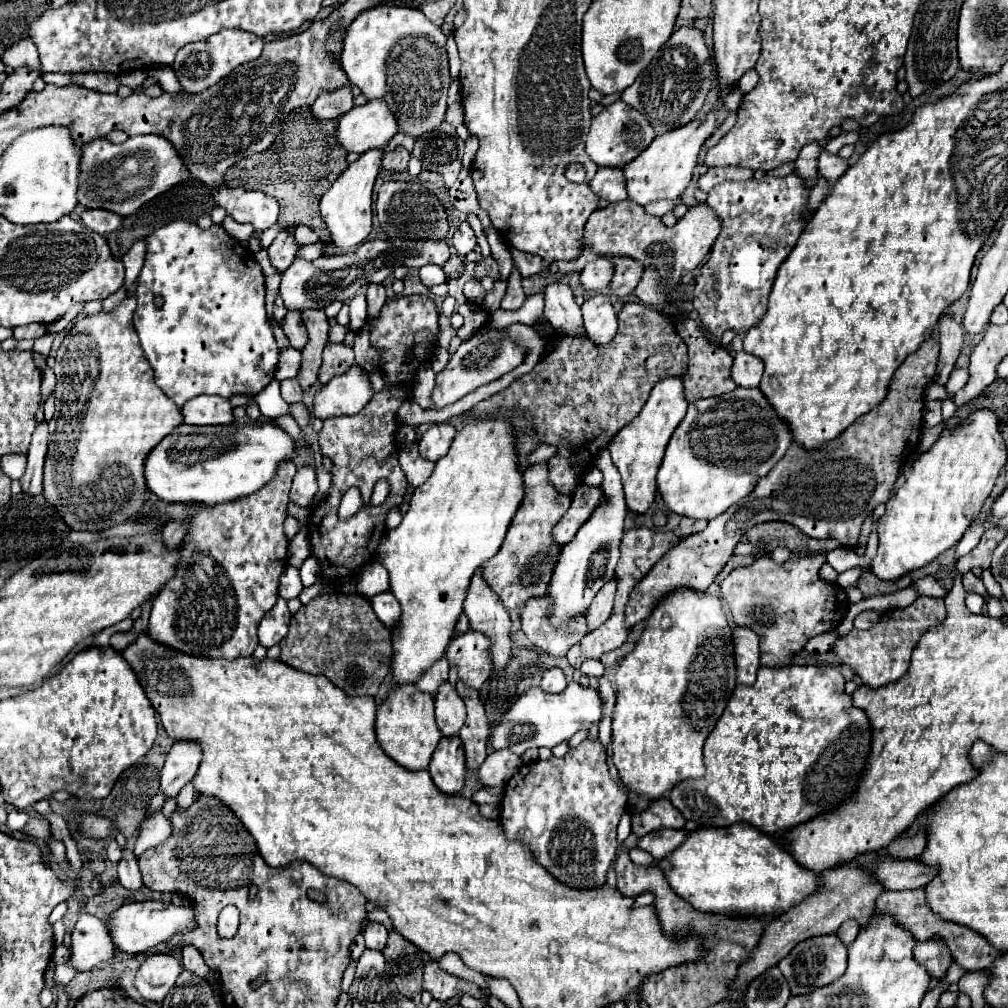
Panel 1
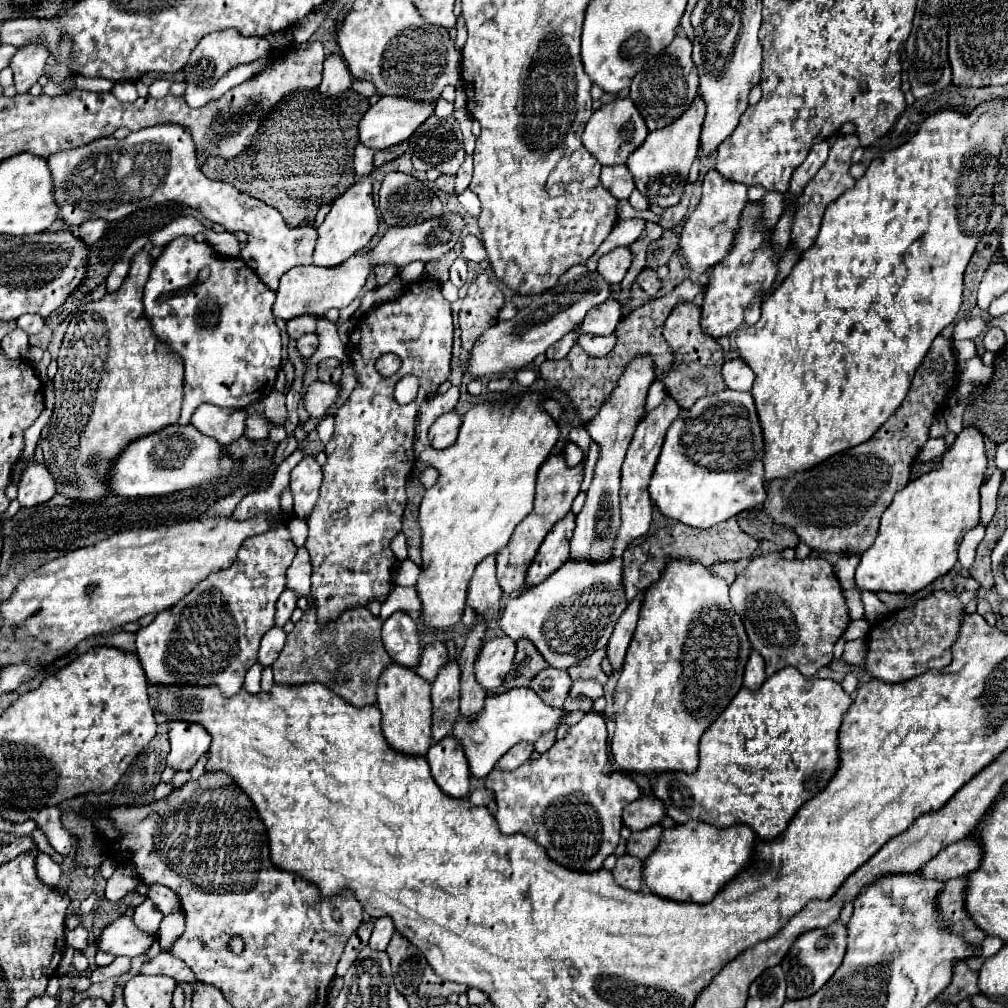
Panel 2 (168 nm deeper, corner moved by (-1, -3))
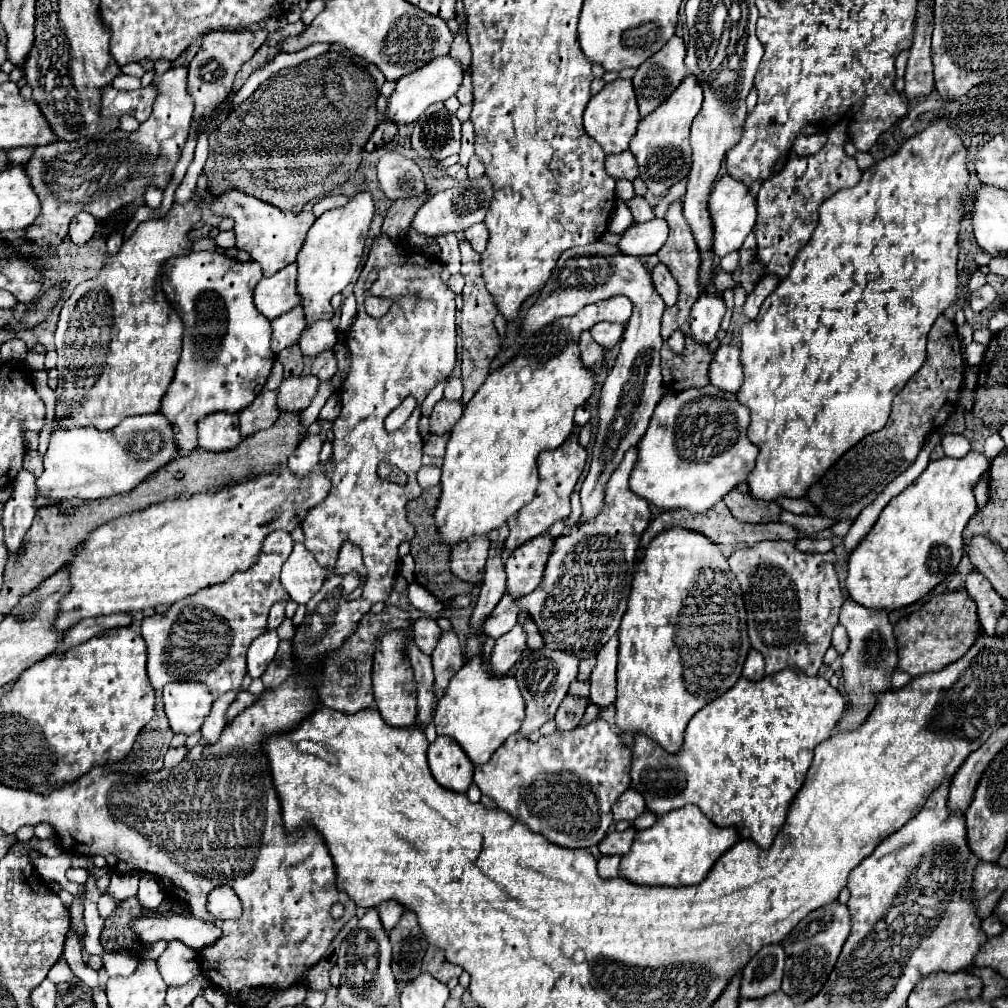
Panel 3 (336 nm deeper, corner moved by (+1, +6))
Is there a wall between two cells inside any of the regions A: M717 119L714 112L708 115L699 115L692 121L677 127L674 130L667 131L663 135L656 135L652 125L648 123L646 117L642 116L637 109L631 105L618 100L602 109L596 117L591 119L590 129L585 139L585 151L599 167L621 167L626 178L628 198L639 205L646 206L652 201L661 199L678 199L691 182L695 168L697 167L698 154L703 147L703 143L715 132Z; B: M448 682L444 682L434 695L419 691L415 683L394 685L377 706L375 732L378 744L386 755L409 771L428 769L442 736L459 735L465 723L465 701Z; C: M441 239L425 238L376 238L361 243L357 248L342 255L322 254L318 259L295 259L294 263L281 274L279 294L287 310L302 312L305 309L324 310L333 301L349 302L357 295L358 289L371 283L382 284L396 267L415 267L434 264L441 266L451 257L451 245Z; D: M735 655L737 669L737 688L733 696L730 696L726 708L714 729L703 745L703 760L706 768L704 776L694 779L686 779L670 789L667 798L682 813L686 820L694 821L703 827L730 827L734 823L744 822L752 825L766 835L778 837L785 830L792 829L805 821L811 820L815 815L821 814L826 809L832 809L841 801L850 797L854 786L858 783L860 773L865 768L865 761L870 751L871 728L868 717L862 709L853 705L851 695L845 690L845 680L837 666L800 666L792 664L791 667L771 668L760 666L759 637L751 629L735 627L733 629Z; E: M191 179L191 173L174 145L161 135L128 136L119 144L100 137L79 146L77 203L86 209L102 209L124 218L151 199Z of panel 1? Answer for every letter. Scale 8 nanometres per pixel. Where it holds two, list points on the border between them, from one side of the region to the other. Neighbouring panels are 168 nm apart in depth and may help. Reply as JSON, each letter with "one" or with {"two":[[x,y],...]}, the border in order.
{"A":{"two":[[657,135],[647,147],[622,168]]},"B":{"two":[[434,695],[434,718],[436,726],[442,735]]},"C":"one","D":{"two":[[760,666],[756,671],[756,678],[751,684],[737,684]]},"E":"one"}

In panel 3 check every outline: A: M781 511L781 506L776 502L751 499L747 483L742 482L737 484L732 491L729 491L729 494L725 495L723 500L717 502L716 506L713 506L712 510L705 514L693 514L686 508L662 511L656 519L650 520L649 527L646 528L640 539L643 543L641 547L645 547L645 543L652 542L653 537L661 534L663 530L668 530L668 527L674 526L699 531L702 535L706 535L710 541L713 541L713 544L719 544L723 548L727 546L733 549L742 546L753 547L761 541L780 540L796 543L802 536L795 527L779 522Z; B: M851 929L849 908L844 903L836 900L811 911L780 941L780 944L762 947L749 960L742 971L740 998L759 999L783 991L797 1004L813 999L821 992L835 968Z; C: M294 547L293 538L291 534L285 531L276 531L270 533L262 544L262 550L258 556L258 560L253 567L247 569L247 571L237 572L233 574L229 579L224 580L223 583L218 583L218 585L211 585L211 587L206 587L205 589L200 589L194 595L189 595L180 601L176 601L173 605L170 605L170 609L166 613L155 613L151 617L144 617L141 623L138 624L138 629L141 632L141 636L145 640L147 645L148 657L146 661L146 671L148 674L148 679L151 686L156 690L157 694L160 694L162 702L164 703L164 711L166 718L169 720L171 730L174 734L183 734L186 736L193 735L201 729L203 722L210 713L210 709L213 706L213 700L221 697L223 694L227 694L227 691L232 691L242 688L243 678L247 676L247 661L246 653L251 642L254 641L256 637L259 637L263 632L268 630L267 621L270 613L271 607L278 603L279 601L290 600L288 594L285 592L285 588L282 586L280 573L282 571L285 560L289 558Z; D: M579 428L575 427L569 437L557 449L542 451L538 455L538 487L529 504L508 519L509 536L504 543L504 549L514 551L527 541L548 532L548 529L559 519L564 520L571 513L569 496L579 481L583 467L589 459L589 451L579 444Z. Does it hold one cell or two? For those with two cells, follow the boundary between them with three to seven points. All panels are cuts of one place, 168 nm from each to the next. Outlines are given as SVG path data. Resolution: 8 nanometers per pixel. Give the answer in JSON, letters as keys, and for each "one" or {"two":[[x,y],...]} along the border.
{"A":{"two":[[721,500],[728,510],[743,522],[778,521]]},"B":{"two":[[780,943],[785,956],[780,990]]},"C":{"two":[[160,693],[169,682],[199,681],[205,684],[213,699]]},"D":"one"}

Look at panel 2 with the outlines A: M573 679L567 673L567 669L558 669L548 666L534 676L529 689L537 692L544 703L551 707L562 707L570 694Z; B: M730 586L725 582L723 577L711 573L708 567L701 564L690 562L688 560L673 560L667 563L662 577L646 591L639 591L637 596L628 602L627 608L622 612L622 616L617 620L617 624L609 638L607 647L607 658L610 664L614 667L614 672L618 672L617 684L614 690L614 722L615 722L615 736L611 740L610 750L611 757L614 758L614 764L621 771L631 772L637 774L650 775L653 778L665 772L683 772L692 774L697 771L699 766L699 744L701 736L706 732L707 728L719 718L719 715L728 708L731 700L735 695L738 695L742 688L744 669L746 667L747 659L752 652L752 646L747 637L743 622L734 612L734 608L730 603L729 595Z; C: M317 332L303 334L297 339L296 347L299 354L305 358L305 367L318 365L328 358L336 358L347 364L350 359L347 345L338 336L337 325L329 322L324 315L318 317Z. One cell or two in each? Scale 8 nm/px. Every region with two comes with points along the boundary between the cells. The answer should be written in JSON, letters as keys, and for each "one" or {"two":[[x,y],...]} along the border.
{"A":"one","B":{"two":[[645,591],[632,638],[626,647],[626,652],[618,672]]},"C":{"two":[[315,333],[318,343],[313,353],[305,358]]}}

